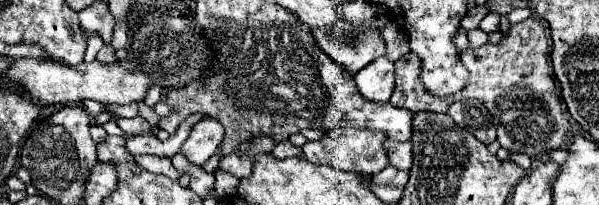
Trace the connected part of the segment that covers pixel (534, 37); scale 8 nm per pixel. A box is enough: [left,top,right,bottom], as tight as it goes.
[459,17,571,161]

